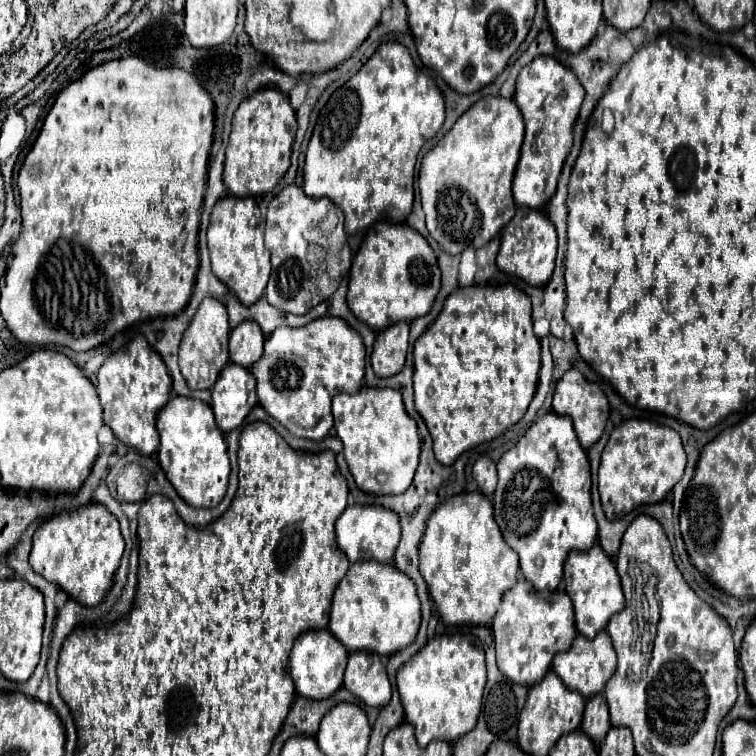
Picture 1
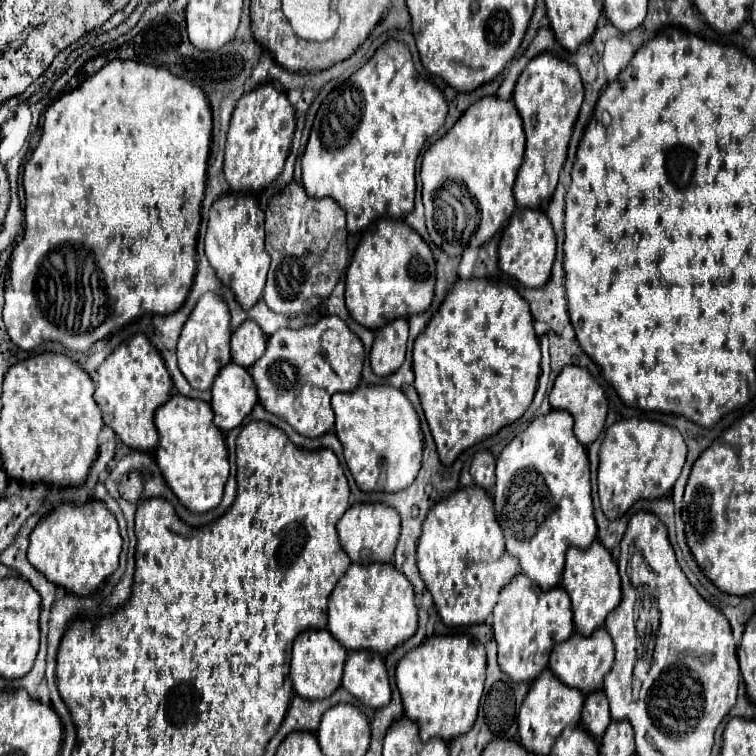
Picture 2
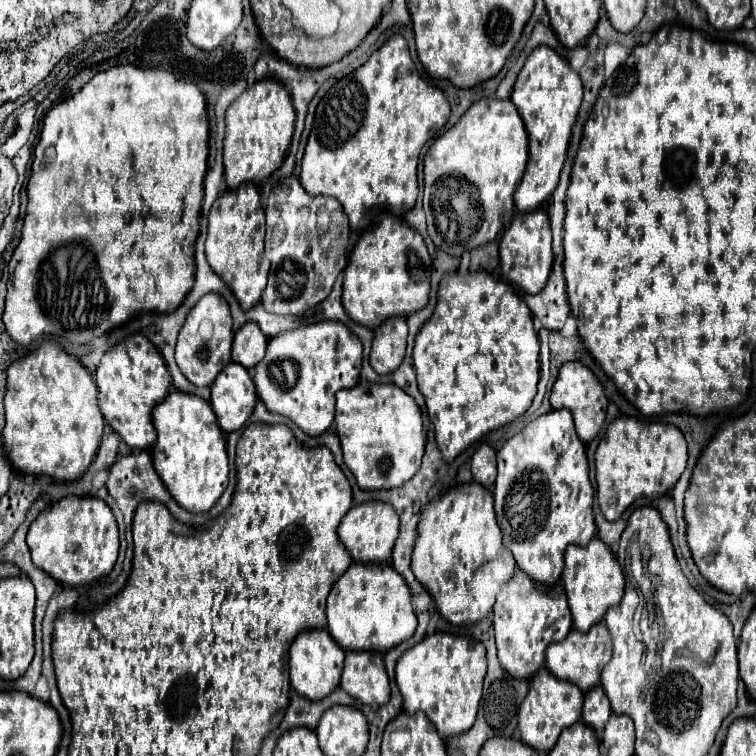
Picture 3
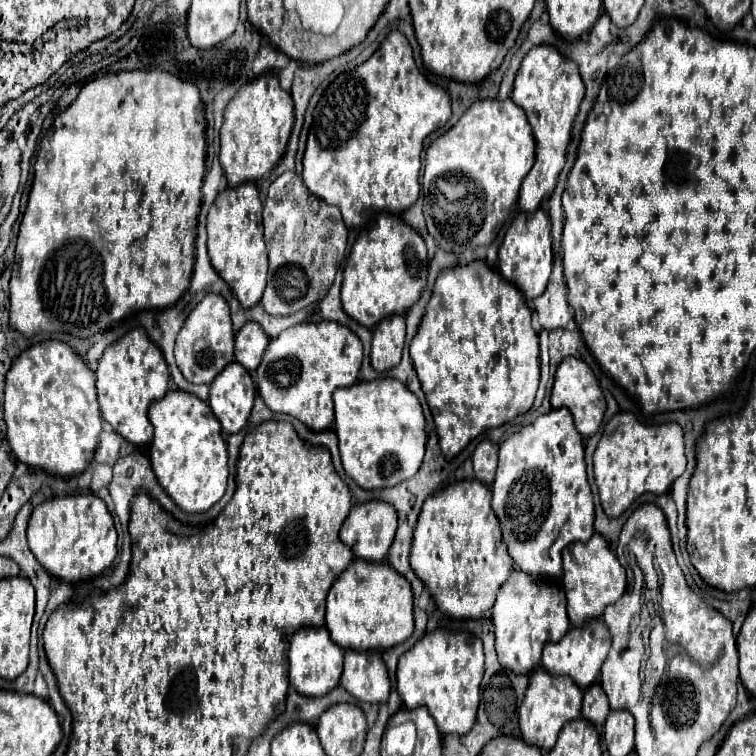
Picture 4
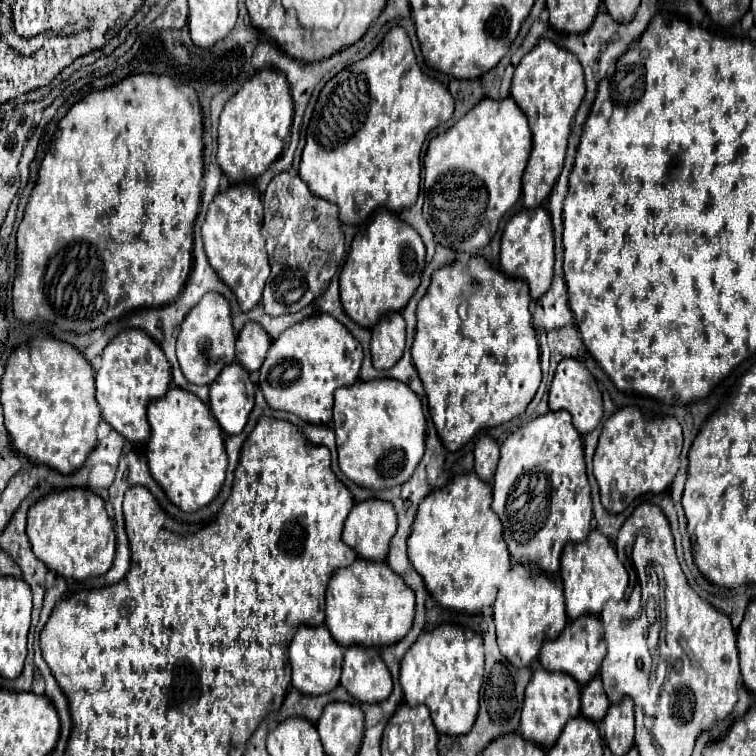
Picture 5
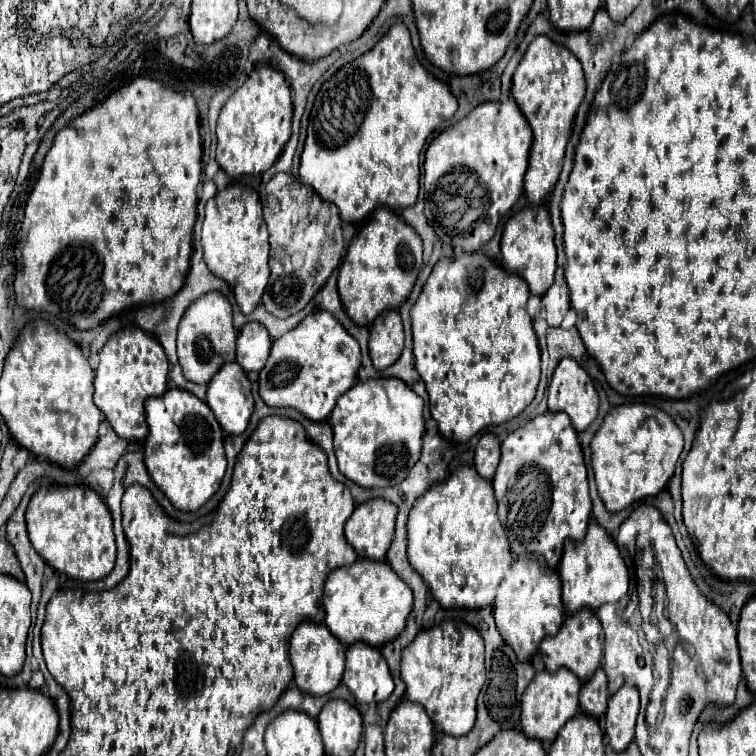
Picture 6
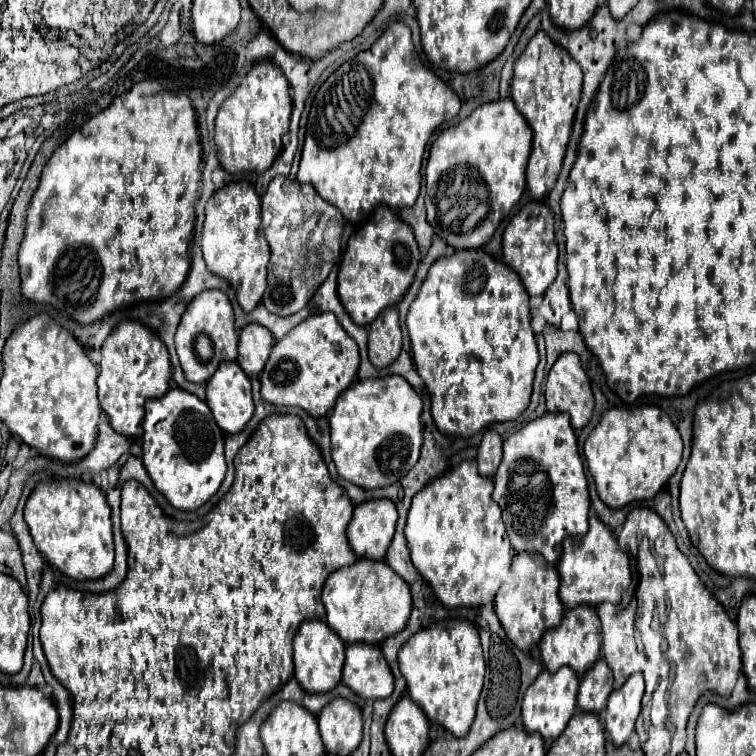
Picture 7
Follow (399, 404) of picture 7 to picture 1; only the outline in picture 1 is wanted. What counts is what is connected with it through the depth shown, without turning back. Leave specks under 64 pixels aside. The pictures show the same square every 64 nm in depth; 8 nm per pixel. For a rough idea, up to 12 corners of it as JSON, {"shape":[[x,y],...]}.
{"shape":[[398,390],[336,394],[362,492],[412,484],[422,442]]}

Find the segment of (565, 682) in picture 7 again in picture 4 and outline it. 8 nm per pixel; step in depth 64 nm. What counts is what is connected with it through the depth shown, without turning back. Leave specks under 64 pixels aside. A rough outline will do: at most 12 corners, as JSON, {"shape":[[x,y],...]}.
{"shape":[[538,666],[518,710],[522,740],[546,752],[580,716],[570,676]]}

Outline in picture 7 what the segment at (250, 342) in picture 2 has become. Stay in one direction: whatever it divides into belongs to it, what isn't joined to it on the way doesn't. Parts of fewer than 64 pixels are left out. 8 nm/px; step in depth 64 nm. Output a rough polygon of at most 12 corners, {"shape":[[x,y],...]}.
{"shape":[[260,324],[244,326],[238,364],[260,374],[274,336]]}

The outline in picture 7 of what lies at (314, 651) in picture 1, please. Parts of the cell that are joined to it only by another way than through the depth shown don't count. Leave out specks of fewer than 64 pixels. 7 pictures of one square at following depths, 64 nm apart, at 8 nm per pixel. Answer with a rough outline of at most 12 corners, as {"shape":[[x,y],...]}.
{"shape":[[324,620],[294,636],[294,676],[306,692],[342,678],[344,642]]}

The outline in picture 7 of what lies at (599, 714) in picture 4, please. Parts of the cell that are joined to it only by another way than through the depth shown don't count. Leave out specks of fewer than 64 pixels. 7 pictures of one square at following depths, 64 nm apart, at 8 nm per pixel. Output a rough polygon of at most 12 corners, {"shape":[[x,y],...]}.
{"shape":[[600,658],[582,676],[578,706],[602,712],[612,694],[612,670]]}

